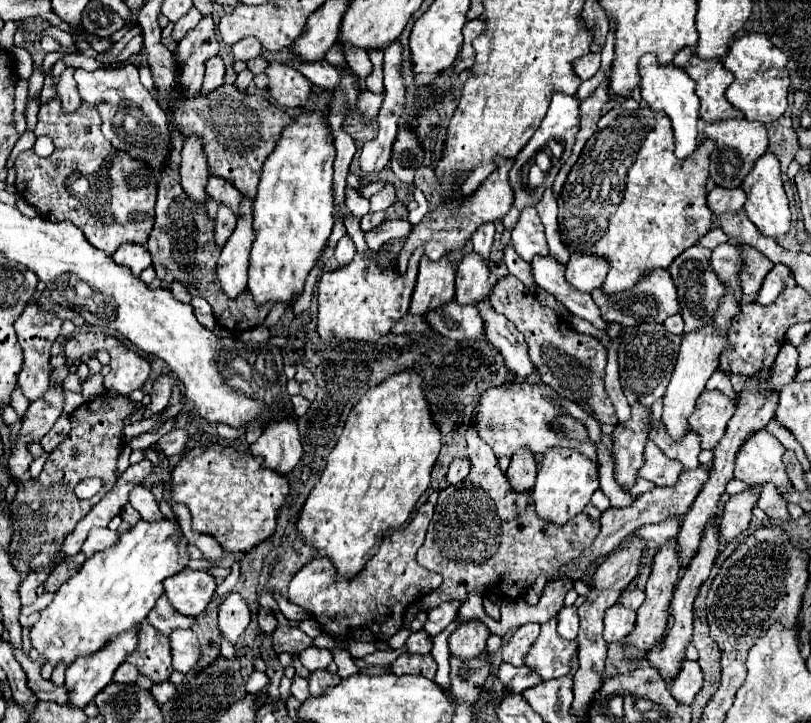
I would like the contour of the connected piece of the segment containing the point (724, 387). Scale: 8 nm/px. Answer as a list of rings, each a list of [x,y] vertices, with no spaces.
[[[717,370],[710,376],[706,388],[710,388],[710,390],[720,390],[720,392],[724,392],[730,400],[736,402],[736,392],[734,392],[734,388],[732,388],[732,384],[730,384],[730,378],[728,378],[724,372],[720,372],[720,370]]]

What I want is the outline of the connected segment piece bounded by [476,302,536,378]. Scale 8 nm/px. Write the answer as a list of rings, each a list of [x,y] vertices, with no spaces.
[[[480,302],[476,306],[480,308],[482,318],[486,322],[488,340],[494,342],[498,352],[504,356],[506,366],[510,370],[514,370],[520,378],[528,378],[528,376],[536,374],[536,368],[528,358],[528,346],[526,346],[522,334],[518,332],[518,328],[510,320],[506,320],[506,316],[488,308],[484,302]]]

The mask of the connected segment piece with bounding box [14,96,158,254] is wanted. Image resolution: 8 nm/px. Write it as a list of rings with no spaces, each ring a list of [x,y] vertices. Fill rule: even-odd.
[[[54,96],[38,112],[36,134],[46,134],[54,142],[54,152],[48,158],[40,158],[34,150],[18,154],[14,160],[16,170],[16,192],[32,204],[42,218],[50,222],[70,220],[86,236],[86,240],[114,254],[120,244],[136,242],[146,246],[146,238],[154,226],[154,204],[156,204],[156,174],[150,172],[142,162],[132,160],[124,152],[116,152],[100,130],[100,114],[94,104],[82,102],[74,114],[62,114],[60,98]],[[102,204],[102,212],[108,210],[108,220],[98,218],[90,208]]]

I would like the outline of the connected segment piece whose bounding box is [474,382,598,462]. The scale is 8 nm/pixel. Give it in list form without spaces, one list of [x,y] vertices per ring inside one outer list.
[[[506,382],[500,384],[496,388],[490,388],[482,394],[480,398],[480,406],[474,414],[474,422],[478,426],[480,438],[484,438],[494,454],[500,456],[508,456],[512,458],[514,452],[518,448],[528,448],[534,458],[542,458],[542,454],[546,454],[546,450],[554,448],[554,446],[562,446],[562,448],[574,448],[580,454],[586,454],[588,458],[594,458],[594,462],[598,462],[596,456],[596,448],[590,444],[578,444],[558,432],[554,432],[552,422],[562,414],[562,410],[558,410],[556,406],[552,406],[550,398],[556,396],[556,392],[552,388],[542,388],[538,384],[530,384],[530,382]]]

